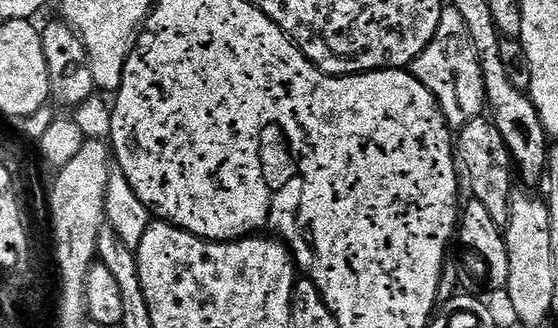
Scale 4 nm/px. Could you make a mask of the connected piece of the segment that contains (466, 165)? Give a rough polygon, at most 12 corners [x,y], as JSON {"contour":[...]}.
{"contour":[[490,115],[458,129],[470,195],[506,229],[511,152]]}

